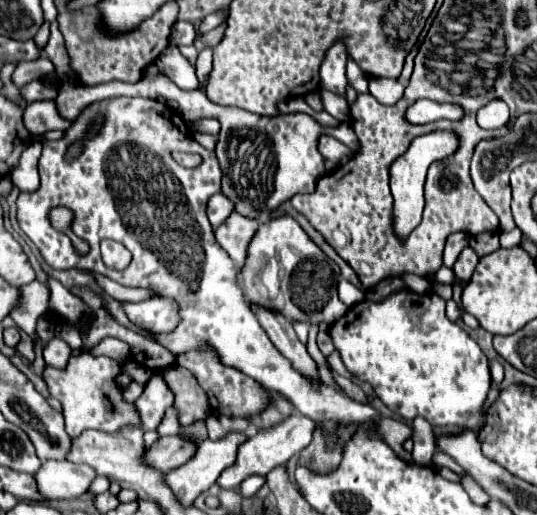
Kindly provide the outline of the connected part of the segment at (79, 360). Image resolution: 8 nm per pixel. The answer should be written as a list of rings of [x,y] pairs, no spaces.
[[[80,352],[70,358],[68,366],[58,370],[46,366],[44,380],[50,388],[50,394],[62,404],[62,414],[66,420],[66,432],[70,438],[78,436],[82,430],[94,428],[102,432],[116,432],[128,422],[136,422],[136,408],[122,400],[120,388],[114,378],[120,374],[120,364],[106,356],[92,356],[90,352]]]

